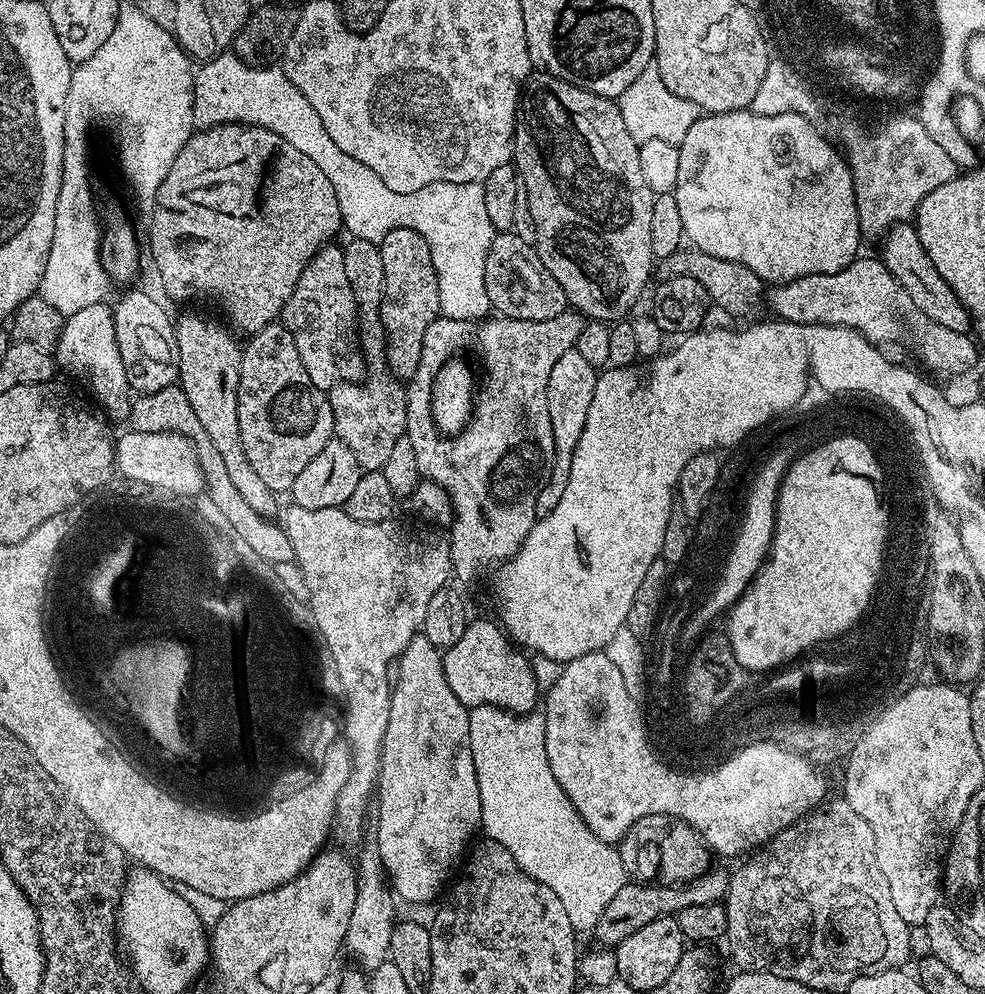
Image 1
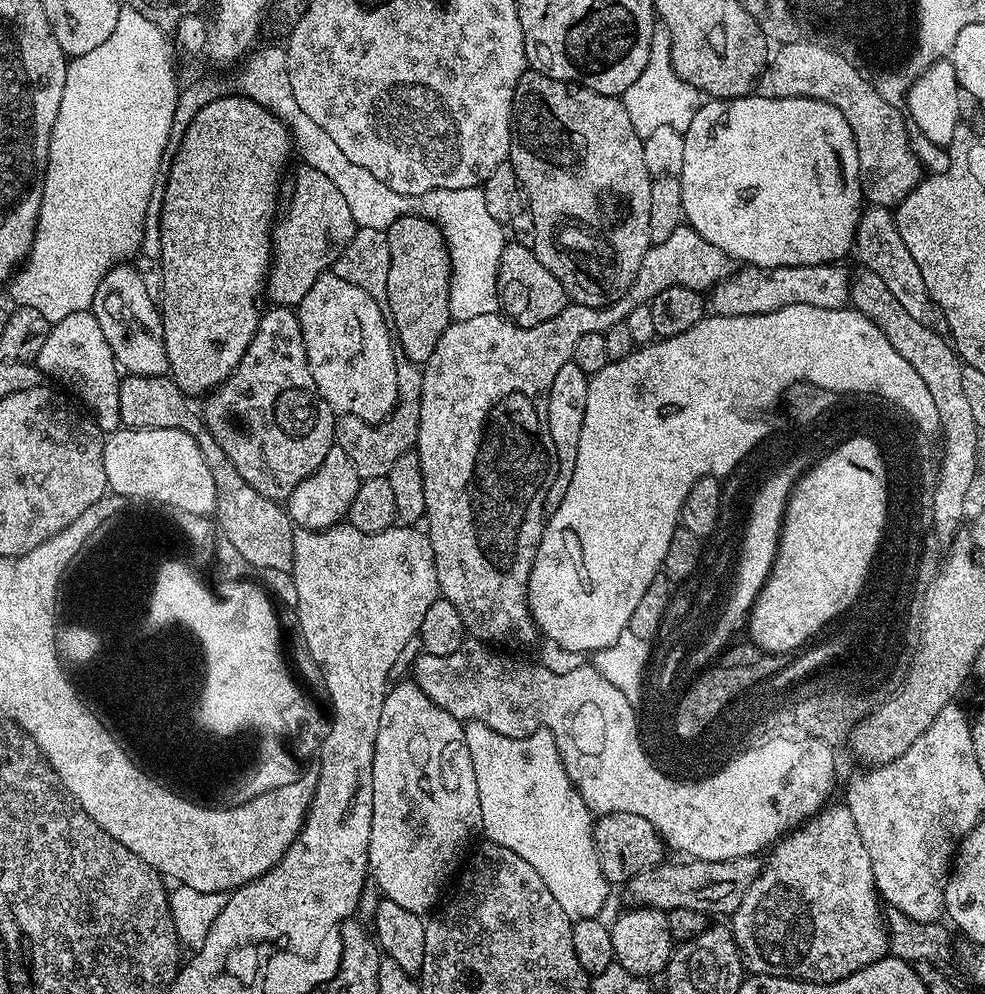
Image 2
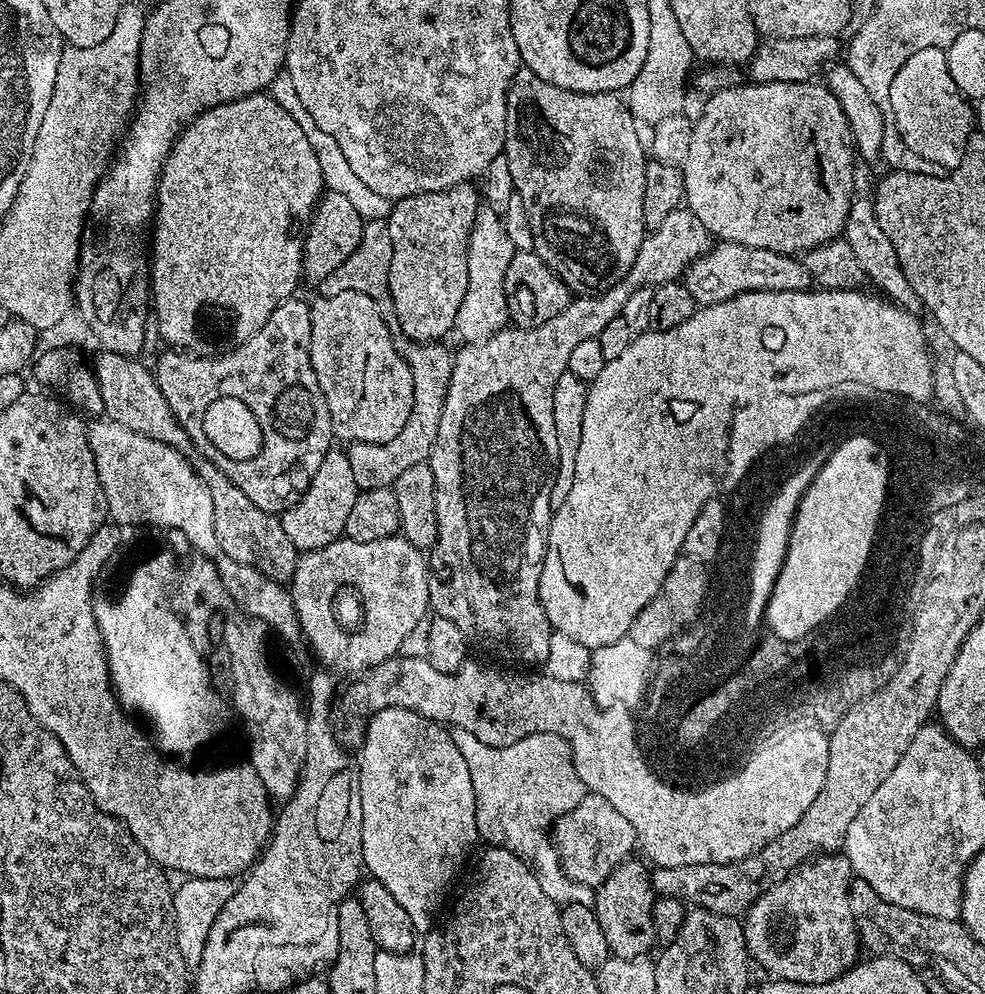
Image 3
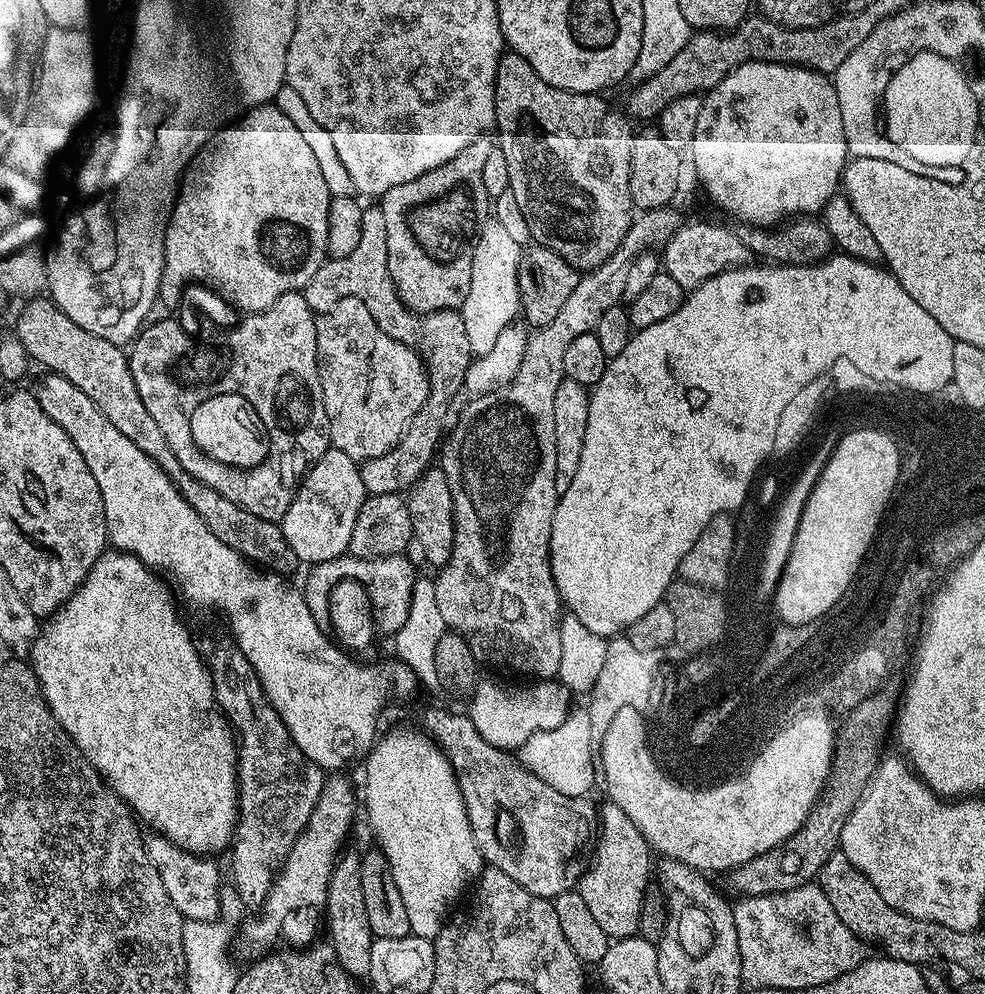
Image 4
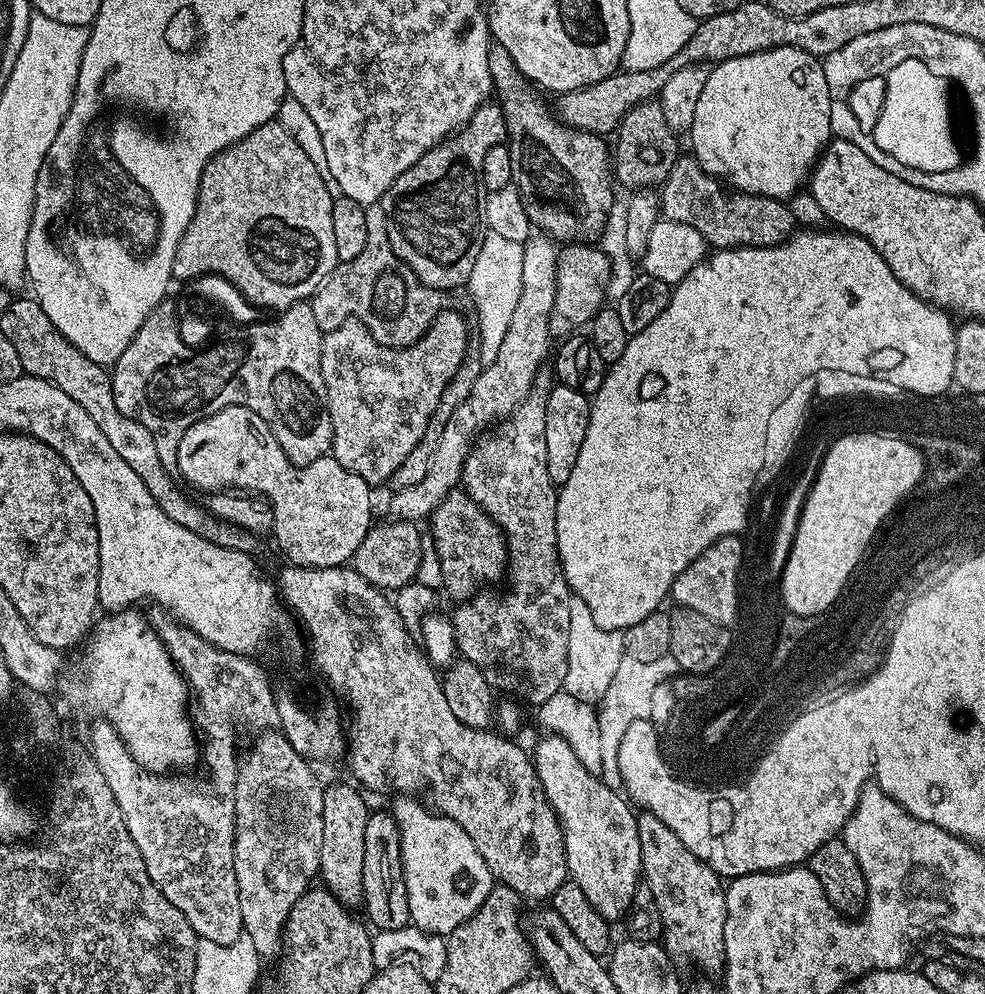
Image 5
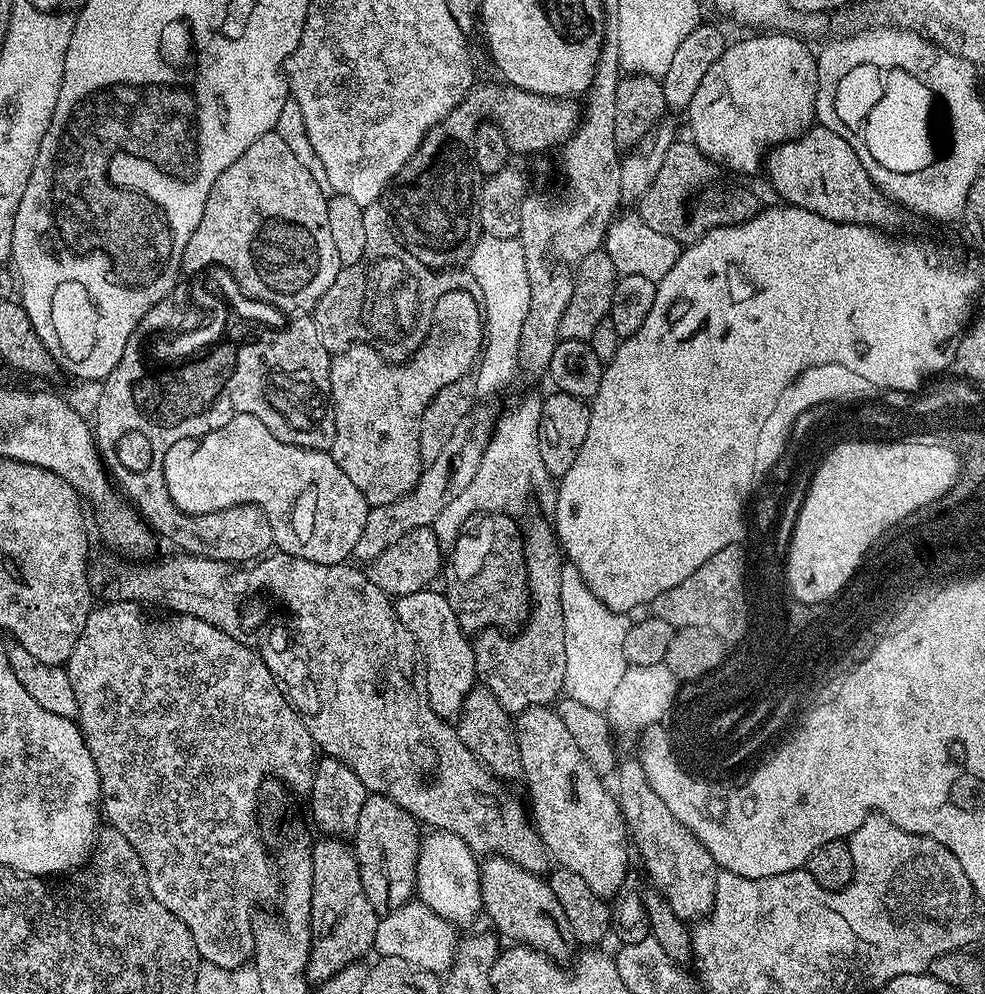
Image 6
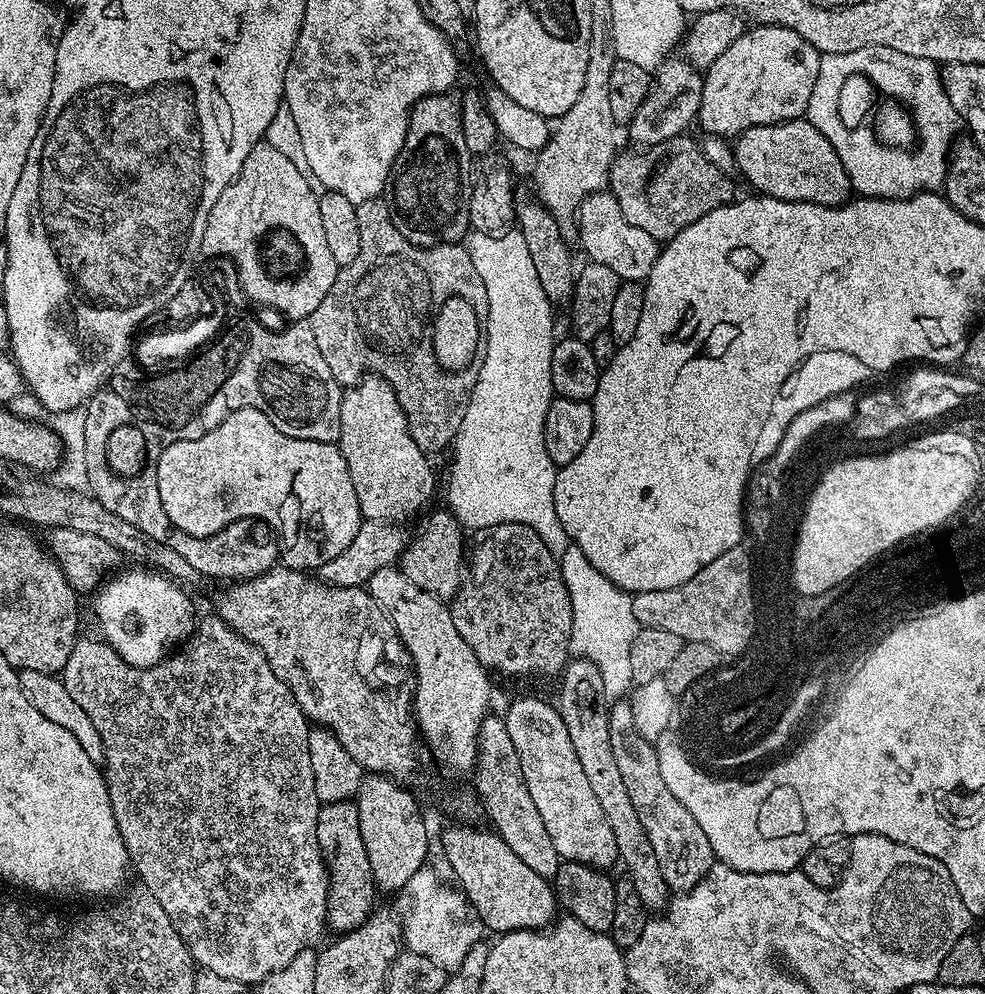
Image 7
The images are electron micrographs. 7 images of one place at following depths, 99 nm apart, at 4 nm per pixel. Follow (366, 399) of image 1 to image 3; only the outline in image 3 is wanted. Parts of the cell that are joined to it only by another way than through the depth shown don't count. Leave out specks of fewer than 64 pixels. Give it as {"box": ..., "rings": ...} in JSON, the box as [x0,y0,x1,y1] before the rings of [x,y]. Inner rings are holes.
{"box":[346,339,453,492],"rings":[[[405,339],[402,344],[402,355],[414,374],[414,406],[402,434],[390,438],[390,442],[351,441],[346,451],[354,473],[354,482],[361,492],[375,488],[391,488],[396,480],[410,466],[425,463],[432,454],[434,438],[438,438],[438,422],[442,418],[442,406],[446,402],[446,390],[450,386],[453,353],[448,353],[447,343],[429,342],[418,344]]]}

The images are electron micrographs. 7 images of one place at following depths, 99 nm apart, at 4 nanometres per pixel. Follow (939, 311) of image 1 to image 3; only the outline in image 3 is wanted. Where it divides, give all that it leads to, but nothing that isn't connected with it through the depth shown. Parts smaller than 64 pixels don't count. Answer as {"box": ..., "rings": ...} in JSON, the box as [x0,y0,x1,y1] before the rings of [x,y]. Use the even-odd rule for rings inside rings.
{"box":[843,197,923,313],"rings":[[[855,197],[851,204],[850,214],[844,223],[843,239],[850,243],[850,248],[857,255],[858,262],[862,265],[865,277],[877,287],[887,299],[904,308],[907,312],[921,313],[923,304],[914,288],[906,278],[905,271],[902,270],[901,262],[898,260],[898,252],[894,244],[887,237],[882,226],[878,224],[876,216],[875,201],[871,198]]]}

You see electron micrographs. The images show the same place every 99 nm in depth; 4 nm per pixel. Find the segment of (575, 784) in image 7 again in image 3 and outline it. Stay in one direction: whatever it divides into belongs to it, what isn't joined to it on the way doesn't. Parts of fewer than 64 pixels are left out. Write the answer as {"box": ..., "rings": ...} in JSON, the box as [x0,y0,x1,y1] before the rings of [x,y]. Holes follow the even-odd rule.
{"box":[594,859,657,958],"rings":[[[636,859],[623,860],[594,892],[598,926],[602,926],[602,934],[606,934],[608,951],[622,958],[647,957],[652,944],[657,943],[652,921],[652,907],[657,895],[652,890],[649,865],[643,859]]]}

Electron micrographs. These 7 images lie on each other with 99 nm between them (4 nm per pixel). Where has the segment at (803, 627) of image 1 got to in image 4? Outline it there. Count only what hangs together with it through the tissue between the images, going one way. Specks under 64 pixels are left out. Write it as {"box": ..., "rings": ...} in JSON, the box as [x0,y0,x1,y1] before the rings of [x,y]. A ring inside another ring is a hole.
{"box":[774,430,899,625],"rings":[[[864,430],[859,434],[850,432],[838,442],[802,510],[789,560],[775,588],[774,611],[779,619],[788,619],[791,625],[800,620],[812,620],[816,612],[824,612],[824,608],[830,607],[832,600],[840,596],[840,588],[848,584],[848,576],[852,576],[852,568],[856,568],[856,560],[860,560],[868,536],[872,536],[876,512],[880,512],[880,504],[884,504],[884,496],[888,496],[888,488],[892,488],[892,479],[899,468],[896,448],[890,440],[884,440],[884,434],[879,436],[877,432]]]}

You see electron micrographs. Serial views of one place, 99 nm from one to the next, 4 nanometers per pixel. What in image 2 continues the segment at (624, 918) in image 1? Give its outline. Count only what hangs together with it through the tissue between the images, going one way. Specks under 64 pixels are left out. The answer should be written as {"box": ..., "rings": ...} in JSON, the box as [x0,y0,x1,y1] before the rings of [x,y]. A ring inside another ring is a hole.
{"box":[626,855,762,918],"rings":[[[759,855],[730,858],[729,860],[685,859],[685,864],[665,862],[634,874],[626,885],[633,905],[656,908],[659,912],[673,912],[676,908],[698,910],[710,918],[728,918],[742,906],[746,890],[754,886],[762,867]]]}

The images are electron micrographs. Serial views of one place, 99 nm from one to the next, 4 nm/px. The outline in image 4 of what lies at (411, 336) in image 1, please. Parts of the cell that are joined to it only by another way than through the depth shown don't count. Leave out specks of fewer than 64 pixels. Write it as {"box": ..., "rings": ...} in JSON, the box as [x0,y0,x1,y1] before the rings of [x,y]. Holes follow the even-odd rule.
{"box":[378,135,494,313],"rings":[[[487,135],[479,136],[473,144],[468,146],[462,154],[458,154],[450,162],[414,178],[410,182],[402,182],[402,186],[394,186],[385,196],[379,197],[378,206],[382,210],[382,215],[386,218],[386,246],[388,247],[388,265],[390,266],[390,278],[394,278],[394,286],[402,298],[404,305],[410,310],[418,313],[426,312],[455,312],[463,308],[466,302],[466,294],[470,294],[472,289],[472,267],[474,266],[474,254],[476,253],[476,239],[484,225],[490,220],[490,197],[486,194],[486,182],[484,181],[484,171],[486,170],[486,158],[494,150],[494,144],[488,141]]]}

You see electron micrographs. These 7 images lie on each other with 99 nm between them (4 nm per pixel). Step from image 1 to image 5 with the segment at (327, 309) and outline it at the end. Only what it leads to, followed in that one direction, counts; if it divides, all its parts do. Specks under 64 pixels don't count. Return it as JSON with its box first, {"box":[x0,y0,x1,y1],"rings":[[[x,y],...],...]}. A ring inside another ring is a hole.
{"box":[320,306,470,486],"rings":[[[449,306],[436,315],[434,322],[428,327],[421,340],[405,348],[382,346],[374,338],[374,334],[370,334],[370,330],[360,320],[347,320],[342,322],[342,326],[338,326],[338,330],[330,330],[323,333],[324,341],[322,342],[322,354],[320,355],[320,373],[322,374],[324,389],[328,395],[328,409],[330,410],[330,422],[332,423],[332,450],[330,454],[339,464],[346,466],[346,470],[358,474],[358,478],[362,478],[370,486],[377,486],[376,484],[382,483],[383,480],[384,483],[391,481],[394,470],[398,470],[398,466],[402,466],[402,462],[406,462],[410,450],[414,450],[414,446],[418,446],[422,434],[426,434],[426,426],[430,422],[434,410],[438,410],[438,402],[442,398],[446,386],[452,381],[458,366],[464,364],[464,355],[468,352],[470,333],[468,333],[468,324],[464,321],[463,314],[455,312],[454,308]]]}

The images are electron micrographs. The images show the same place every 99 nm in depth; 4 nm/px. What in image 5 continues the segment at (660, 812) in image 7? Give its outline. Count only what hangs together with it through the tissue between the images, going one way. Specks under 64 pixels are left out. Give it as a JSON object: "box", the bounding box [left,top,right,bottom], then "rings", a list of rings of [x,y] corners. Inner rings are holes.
{"box":[636,811,725,973],"rings":[[[641,811],[637,815],[636,821],[638,822],[638,842],[642,846],[642,862],[640,863],[642,880],[650,890],[650,894],[654,894],[658,914],[664,923],[662,933],[664,951],[677,965],[684,964],[689,960],[690,963],[697,964],[704,971],[701,973],[719,973],[724,966],[725,881],[711,866],[702,862],[702,858],[690,854],[690,850],[686,850],[686,845],[682,843],[682,838],[678,838],[678,834],[674,834],[674,830],[670,830],[670,826],[666,826],[666,822],[662,822],[662,818],[658,818],[652,812]]]}

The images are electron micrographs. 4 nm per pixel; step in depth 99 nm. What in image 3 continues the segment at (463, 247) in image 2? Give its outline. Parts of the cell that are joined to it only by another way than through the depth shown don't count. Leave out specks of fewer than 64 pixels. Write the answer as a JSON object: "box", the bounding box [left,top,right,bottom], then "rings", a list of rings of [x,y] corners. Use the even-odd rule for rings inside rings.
{"box":[270,70,513,341],"rings":[[[281,70],[272,79],[270,94],[278,102],[278,106],[282,106],[282,110],[286,110],[290,114],[290,118],[294,118],[294,122],[298,122],[298,126],[302,126],[302,134],[306,134],[306,138],[310,138],[310,146],[314,146],[314,154],[318,154],[318,166],[322,166],[325,189],[343,194],[352,203],[354,210],[358,210],[358,214],[364,221],[385,219],[392,211],[393,201],[370,190],[370,186],[366,186],[366,182],[362,182],[362,178],[358,178],[358,174],[354,174],[354,170],[350,170],[350,162],[346,162],[346,154],[342,154],[338,142],[334,142],[334,138],[330,134],[326,134],[326,130],[322,130],[318,126],[318,122],[314,122],[314,118],[310,118],[306,106],[302,106],[298,93],[294,91],[294,82],[286,70]],[[487,206],[481,207],[468,239],[468,289],[466,298],[462,298],[462,306],[458,306],[454,329],[455,335],[461,336],[461,341],[486,340],[509,323],[506,266],[510,266],[513,251],[501,213]]]}

